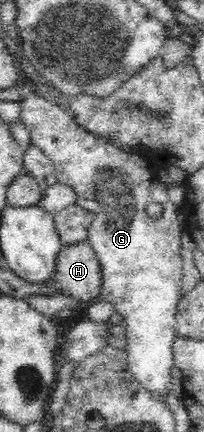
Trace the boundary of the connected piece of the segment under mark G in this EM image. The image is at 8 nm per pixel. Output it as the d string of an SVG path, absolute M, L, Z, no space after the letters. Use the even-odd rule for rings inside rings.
M33 92L28 97L21 99L21 101L17 103L20 106L18 120L25 125L27 130L29 130L31 145L37 146L37 148L45 153L45 155L53 162L53 165L55 166L54 175L58 181L65 185L70 185L75 190L75 193L77 193L78 198L75 204L69 204L67 207L61 209L61 211L54 214L56 226L59 235L61 235L61 242L63 242L63 246L65 246L88 240L91 242L91 245L93 245L93 248L96 249L97 255L101 258L104 273L103 289L99 297L103 302L107 301L116 305L116 319L125 326L128 334L128 338L126 339L127 347L125 350L127 352L127 359L131 371L143 389L147 390L147 392L151 392L153 396L159 396L161 401L166 402L167 393L171 393L171 389L173 389L173 381L171 381L171 379L173 379L173 367L176 366L174 360L175 354L173 351L173 344L175 341L173 310L175 305L177 305L177 302L180 300L181 287L183 287L183 265L185 265L183 256L185 256L185 254L181 252L181 249L186 246L186 243L183 239L183 235L181 235L181 224L178 222L177 212L165 213L165 217L150 217L147 214L145 207L147 207L147 204L152 201L157 201L157 203L167 203L167 201L169 201L167 190L165 190L165 186L160 183L160 180L157 180L157 175L155 175L155 173L152 173L149 168L141 167L141 165L138 165L135 161L133 161L133 159L131 159L131 152L123 150L121 146L118 146L118 144L104 139L99 135L97 136L97 134L89 132L86 128L77 125L73 120L72 114L63 106L47 101L43 96L36 92Z

